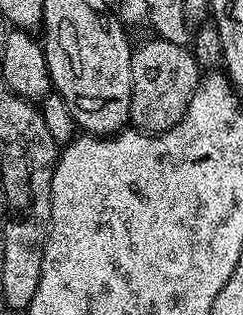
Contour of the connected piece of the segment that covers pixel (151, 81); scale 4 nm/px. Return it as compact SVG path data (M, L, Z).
M154 38L134 49L131 54L130 123L144 134L168 132L187 112L187 103L201 79L199 64L183 44Z

